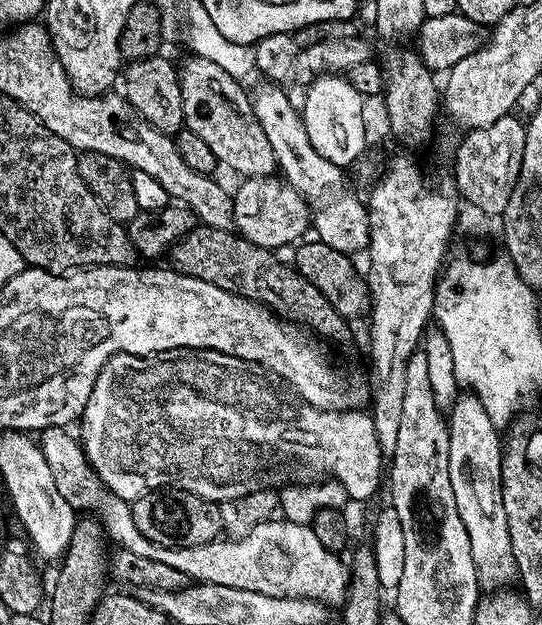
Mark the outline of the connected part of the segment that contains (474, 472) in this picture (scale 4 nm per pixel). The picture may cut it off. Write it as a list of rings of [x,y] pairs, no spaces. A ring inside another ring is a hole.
[[[471,393],[461,394],[456,404],[448,411],[450,438],[448,439],[448,473],[452,479],[452,493],[456,495],[456,505],[460,511],[460,519],[464,519],[464,527],[468,531],[468,543],[472,543],[472,559],[476,563],[478,583],[483,590],[498,591],[510,580],[515,580],[516,570],[512,543],[508,535],[508,523],[504,515],[502,502],[502,447],[503,438],[500,429],[488,419],[488,411],[484,410],[480,399]]]

